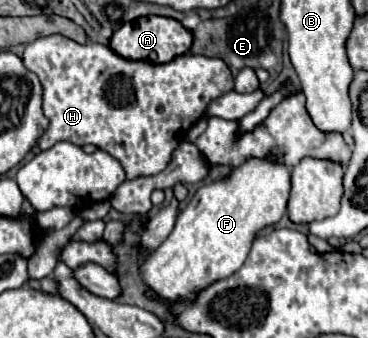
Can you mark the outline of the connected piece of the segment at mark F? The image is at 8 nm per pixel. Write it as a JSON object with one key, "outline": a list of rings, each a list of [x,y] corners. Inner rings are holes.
{"outline":[[[269,155],[263,159],[251,157],[239,167],[233,167],[227,177],[199,187],[189,205],[179,213],[171,235],[153,251],[153,255],[149,255],[141,263],[139,271],[145,285],[151,287],[159,297],[183,303],[191,301],[197,295],[197,291],[205,289],[213,281],[229,277],[243,265],[255,235],[265,227],[275,225],[285,215],[287,199],[289,199],[289,167],[285,163],[273,161]]]}

